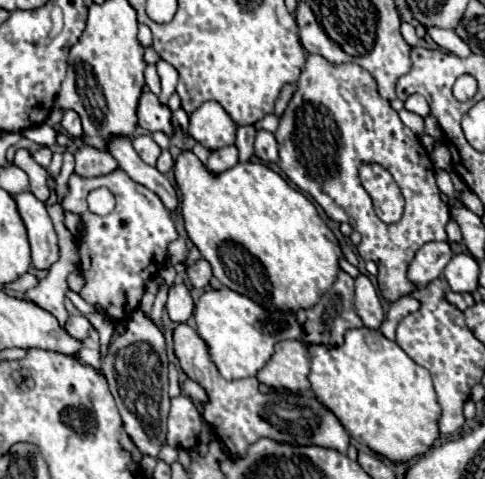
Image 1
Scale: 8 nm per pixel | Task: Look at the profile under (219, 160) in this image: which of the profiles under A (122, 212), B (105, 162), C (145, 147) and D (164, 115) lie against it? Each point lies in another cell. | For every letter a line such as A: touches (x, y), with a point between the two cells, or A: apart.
A: apart
B: apart
C: apart
D: apart

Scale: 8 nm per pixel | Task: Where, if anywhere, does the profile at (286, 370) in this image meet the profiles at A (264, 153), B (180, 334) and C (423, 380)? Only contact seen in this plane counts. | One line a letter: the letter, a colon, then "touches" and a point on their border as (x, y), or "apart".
A: apart
B: touches (288, 390)
C: touches (310, 365)

